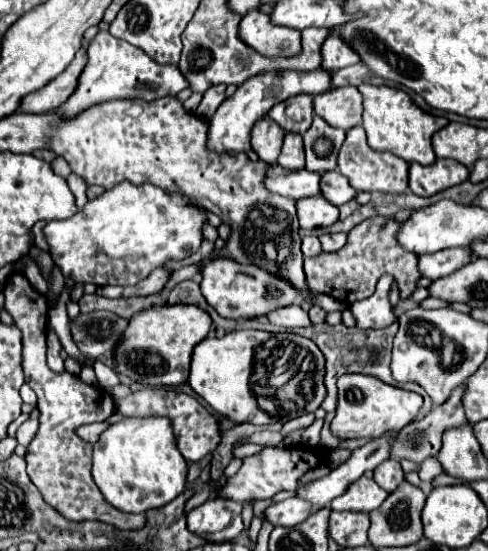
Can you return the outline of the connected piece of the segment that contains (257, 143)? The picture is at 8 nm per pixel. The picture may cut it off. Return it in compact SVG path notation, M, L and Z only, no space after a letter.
M265 115L253 127L251 147L259 155L261 161L273 165L273 163L277 163L277 157L281 153L283 137L285 137L285 131L281 131L281 127L277 127L277 123L273 123L273 119L269 119L269 115Z

